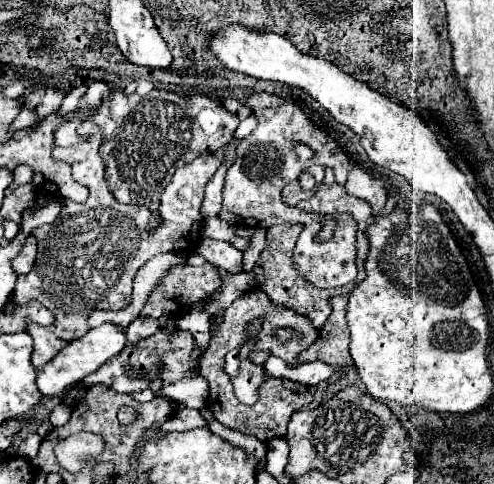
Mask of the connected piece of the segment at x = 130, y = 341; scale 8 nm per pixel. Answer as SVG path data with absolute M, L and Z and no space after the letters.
M139 315L126 329L126 345L136 345L140 339L155 334L159 328L157 320Z

